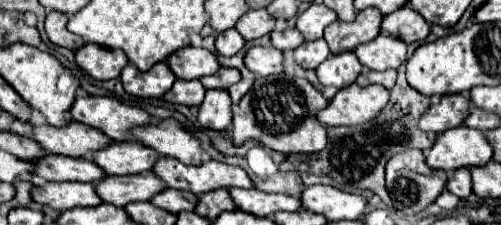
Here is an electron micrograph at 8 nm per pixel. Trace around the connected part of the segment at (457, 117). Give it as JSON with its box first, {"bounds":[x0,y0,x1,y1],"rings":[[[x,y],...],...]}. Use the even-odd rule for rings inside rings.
{"bounds":[419,94,469,132],"rings":[[[447,94],[437,104],[431,104],[429,110],[421,116],[419,128],[423,132],[445,132],[457,128],[469,116],[469,98],[463,94]]]}

